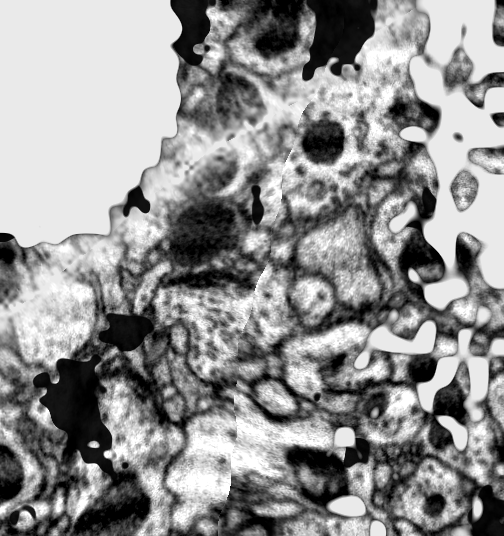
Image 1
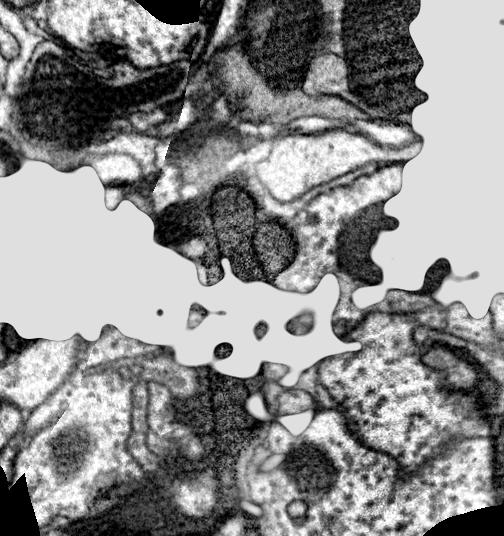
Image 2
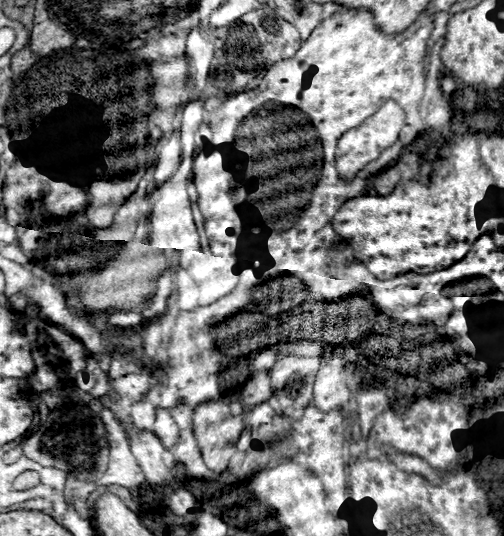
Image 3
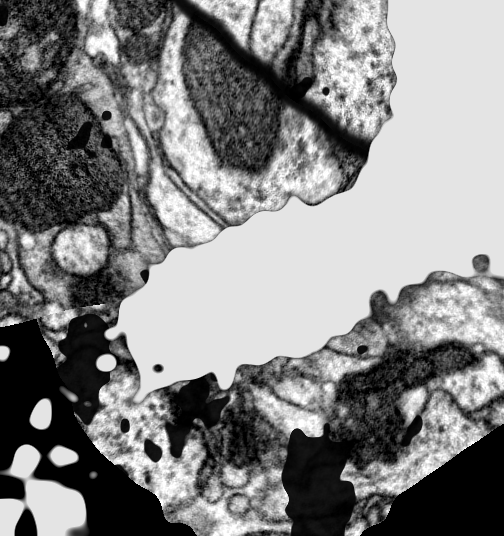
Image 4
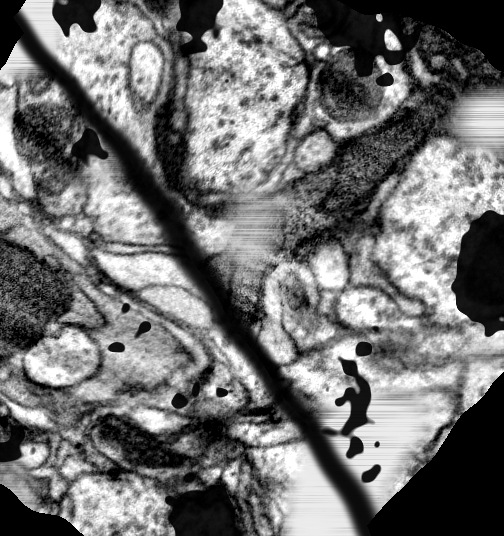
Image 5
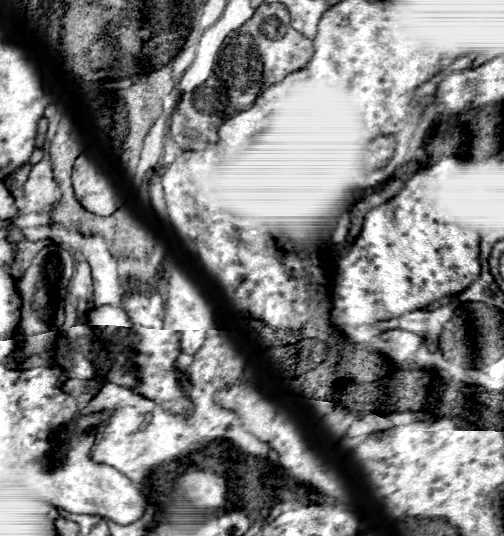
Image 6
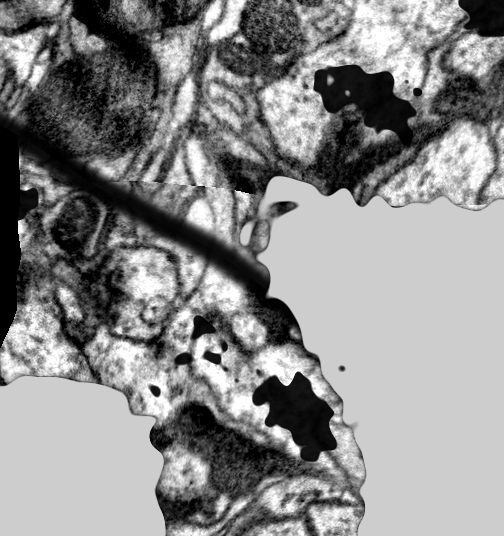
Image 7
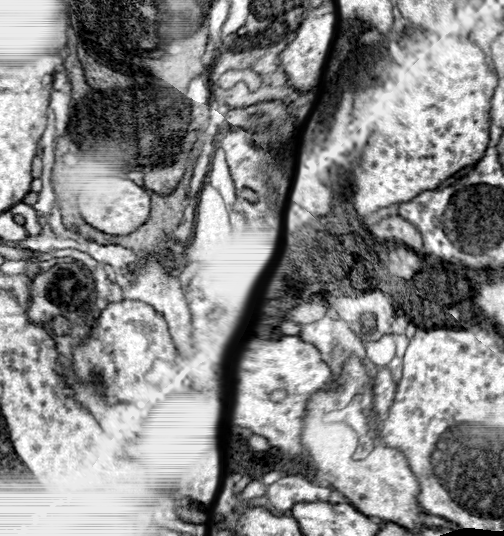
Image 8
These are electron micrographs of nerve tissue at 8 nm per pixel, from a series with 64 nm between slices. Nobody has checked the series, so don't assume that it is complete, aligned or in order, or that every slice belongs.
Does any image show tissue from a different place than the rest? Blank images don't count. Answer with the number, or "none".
1

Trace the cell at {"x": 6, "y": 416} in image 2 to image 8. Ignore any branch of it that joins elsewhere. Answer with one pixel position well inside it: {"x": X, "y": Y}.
{"x": 330, "y": 530}

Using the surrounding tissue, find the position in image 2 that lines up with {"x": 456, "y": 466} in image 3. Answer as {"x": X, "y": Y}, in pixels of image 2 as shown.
{"x": 153, "y": 465}

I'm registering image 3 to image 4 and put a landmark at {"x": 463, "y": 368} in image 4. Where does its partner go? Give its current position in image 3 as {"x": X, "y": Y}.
{"x": 263, "y": 535}

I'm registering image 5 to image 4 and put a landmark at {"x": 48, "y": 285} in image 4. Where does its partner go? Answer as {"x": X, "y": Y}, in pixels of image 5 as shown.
{"x": 45, "y": 402}

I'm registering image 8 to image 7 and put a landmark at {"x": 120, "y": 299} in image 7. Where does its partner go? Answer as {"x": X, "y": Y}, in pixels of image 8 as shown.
{"x": 123, "y": 361}

